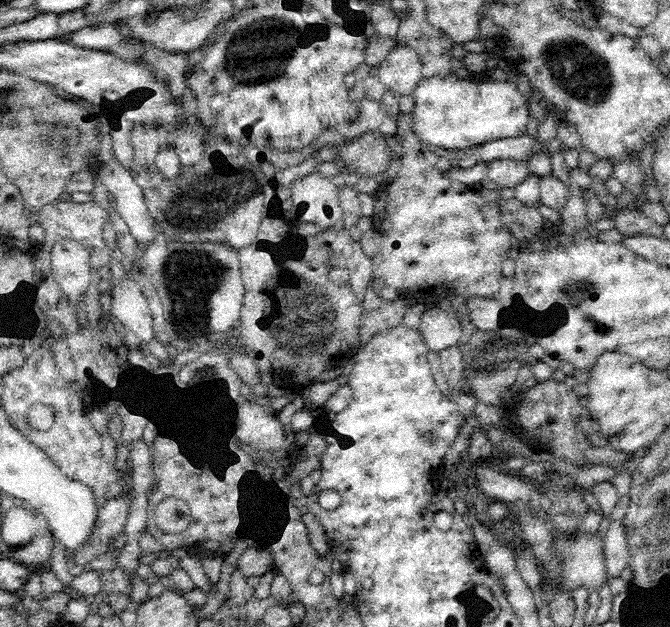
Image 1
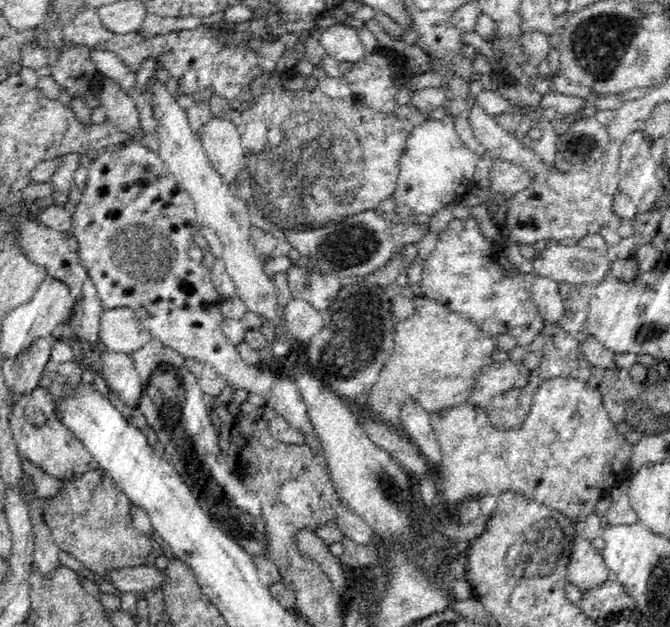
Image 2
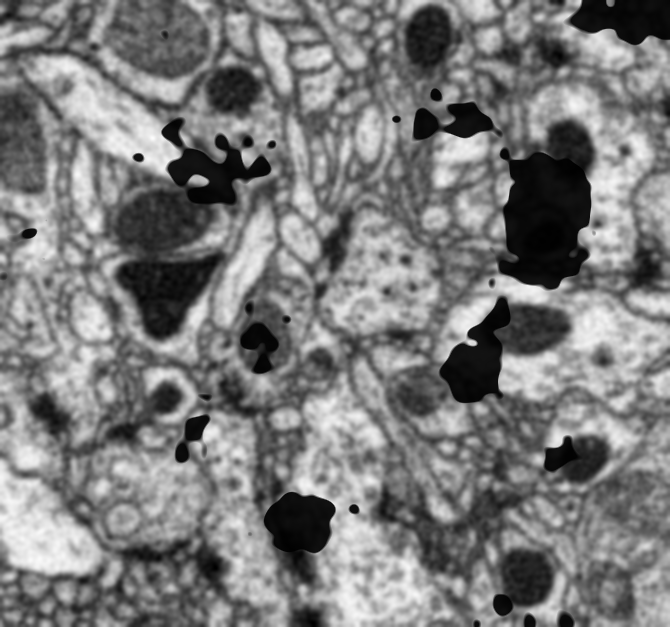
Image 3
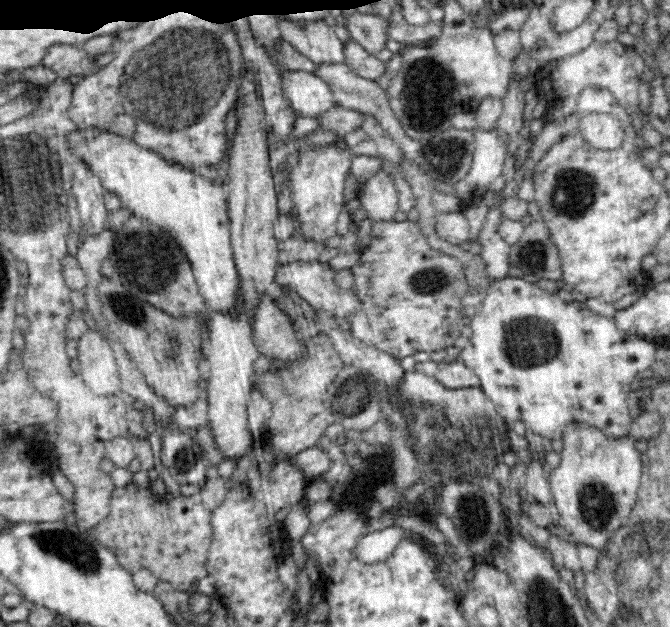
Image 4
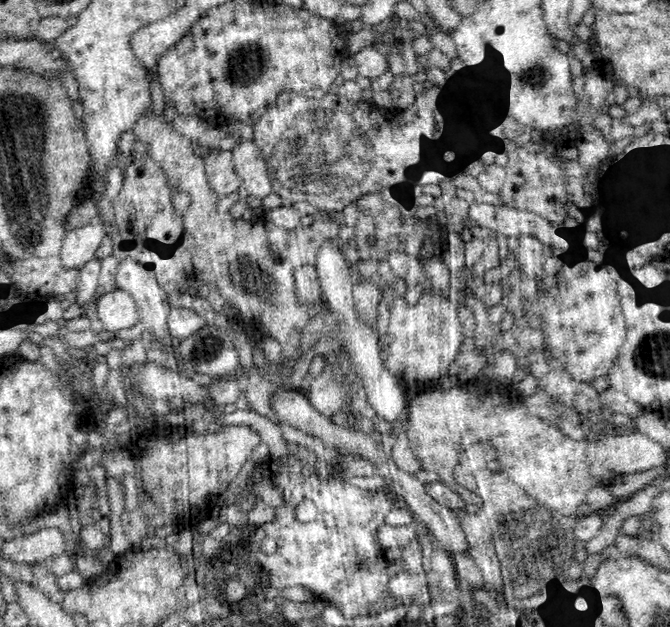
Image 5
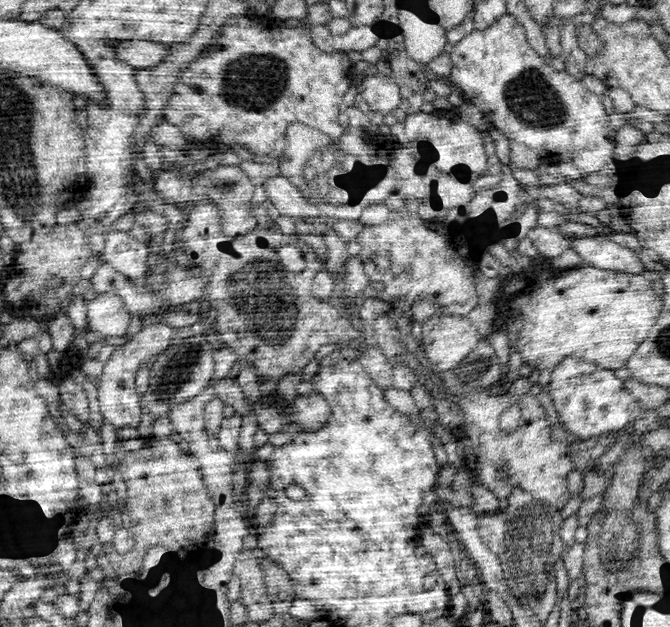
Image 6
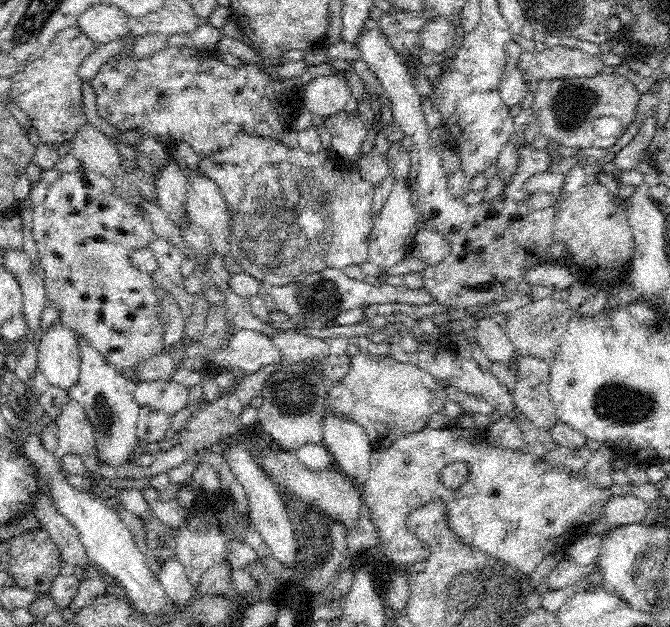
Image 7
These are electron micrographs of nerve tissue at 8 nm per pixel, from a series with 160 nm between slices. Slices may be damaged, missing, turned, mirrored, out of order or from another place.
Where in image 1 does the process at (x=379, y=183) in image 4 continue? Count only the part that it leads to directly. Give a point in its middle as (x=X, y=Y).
(x=402, y=73)

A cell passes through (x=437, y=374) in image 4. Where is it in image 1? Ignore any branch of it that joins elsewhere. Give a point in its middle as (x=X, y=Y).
(x=441, y=332)

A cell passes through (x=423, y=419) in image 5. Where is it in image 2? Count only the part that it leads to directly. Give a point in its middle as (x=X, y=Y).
(x=568, y=454)

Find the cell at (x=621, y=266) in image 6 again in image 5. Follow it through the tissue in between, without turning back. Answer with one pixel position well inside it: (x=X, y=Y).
(x=503, y=221)

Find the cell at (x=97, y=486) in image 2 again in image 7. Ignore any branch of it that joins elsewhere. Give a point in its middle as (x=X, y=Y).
(x=36, y=560)

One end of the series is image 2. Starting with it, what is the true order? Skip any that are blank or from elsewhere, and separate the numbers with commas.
2, 7, 5, 6, 1, 3, 4

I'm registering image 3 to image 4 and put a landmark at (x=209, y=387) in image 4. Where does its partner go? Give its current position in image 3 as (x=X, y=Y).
(x=196, y=335)

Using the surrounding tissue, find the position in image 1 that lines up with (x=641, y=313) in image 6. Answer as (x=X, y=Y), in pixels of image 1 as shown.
(x=669, y=296)

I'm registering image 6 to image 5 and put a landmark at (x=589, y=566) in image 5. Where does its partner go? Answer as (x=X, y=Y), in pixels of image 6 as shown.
(x=578, y=571)

